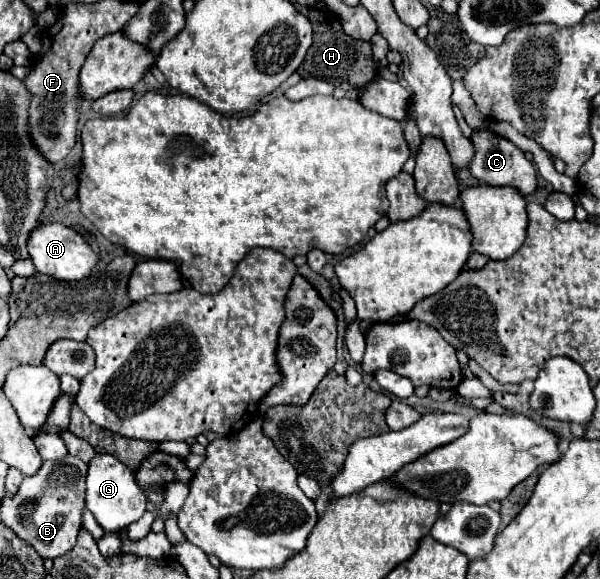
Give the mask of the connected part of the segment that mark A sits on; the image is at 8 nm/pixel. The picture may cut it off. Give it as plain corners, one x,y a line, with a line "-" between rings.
47,223
47,225
33,229
29,235
27,247
29,247
29,255
35,263
35,269
39,273
51,275
61,281
81,281
81,279
89,277
93,267
99,261
97,253
87,245
87,241
79,233
75,233
73,229
69,229
61,223

